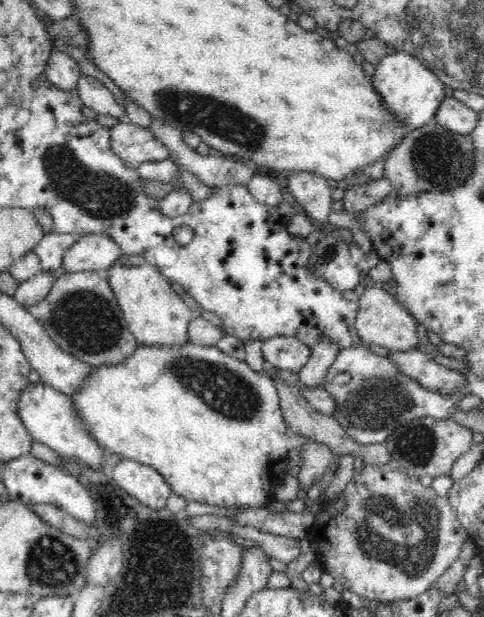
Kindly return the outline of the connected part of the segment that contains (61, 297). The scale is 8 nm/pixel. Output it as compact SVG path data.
M94 271L66 272L56 278L51 286L51 291L43 301L27 309L28 313L35 316L39 323L44 325L49 337L68 354L88 363L95 365L119 365L133 355L139 347L137 338L129 330L129 324L125 320L124 312L120 309L117 296L113 293L108 278Z

